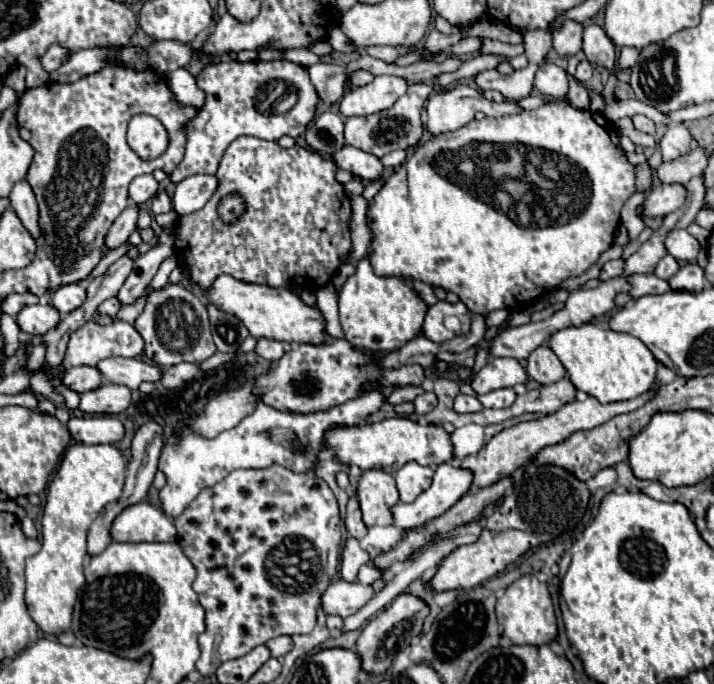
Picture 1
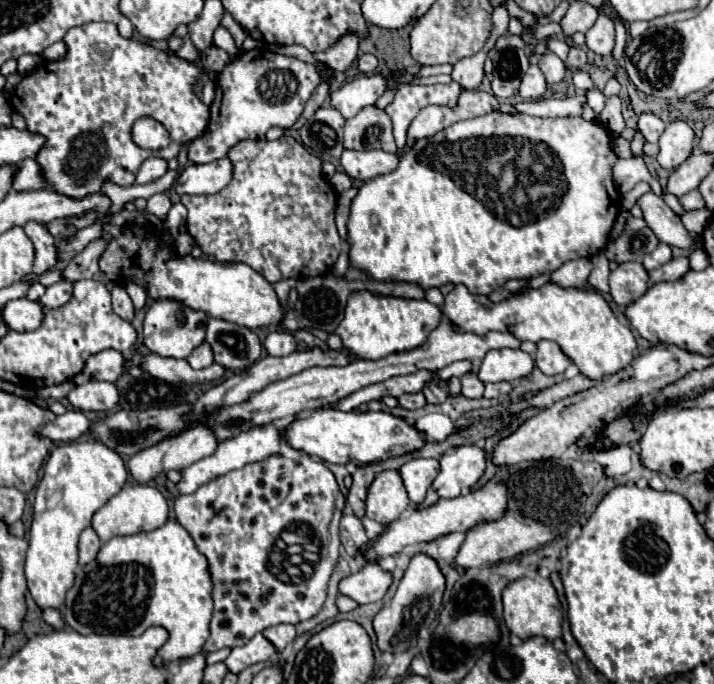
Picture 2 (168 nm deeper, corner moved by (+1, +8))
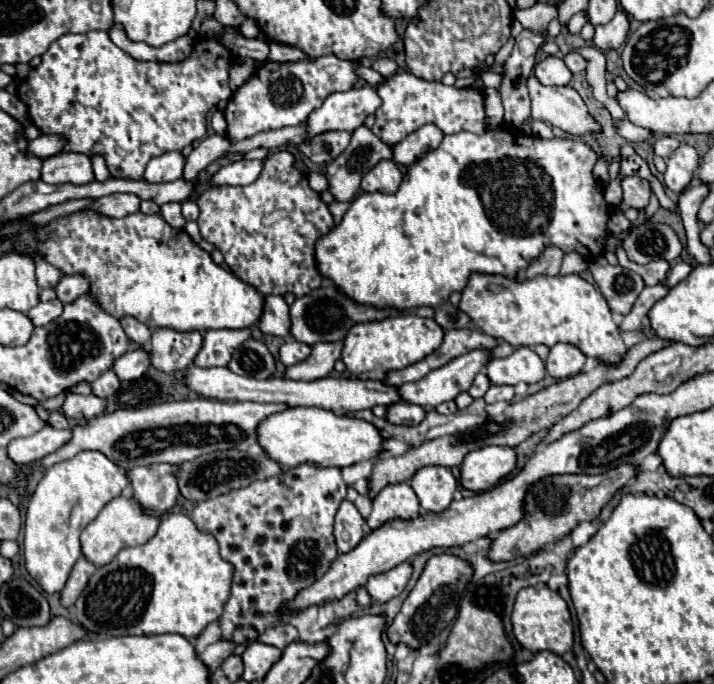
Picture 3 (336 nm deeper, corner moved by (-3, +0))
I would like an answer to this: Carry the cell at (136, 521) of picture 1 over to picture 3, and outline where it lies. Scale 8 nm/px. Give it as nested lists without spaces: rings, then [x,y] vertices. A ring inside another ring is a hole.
[[[118,496],[114,500],[110,500],[102,512],[98,514],[98,518],[94,522],[90,522],[86,526],[86,530],[82,532],[80,540],[82,540],[82,554],[94,562],[96,566],[104,566],[108,564],[122,548],[126,546],[138,546],[138,544],[146,544],[146,540],[150,540],[150,536],[154,536],[154,532],[158,530],[160,524],[160,516],[148,514],[142,504],[138,504],[138,500],[134,500],[132,496]]]

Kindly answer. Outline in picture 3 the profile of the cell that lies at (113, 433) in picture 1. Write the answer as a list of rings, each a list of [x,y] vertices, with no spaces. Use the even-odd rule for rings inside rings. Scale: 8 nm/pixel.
[[[46,424],[40,432],[26,436],[26,438],[16,438],[8,444],[8,456],[18,462],[18,464],[34,464],[48,456],[50,452],[56,452],[64,444],[70,442],[72,430],[58,430]]]

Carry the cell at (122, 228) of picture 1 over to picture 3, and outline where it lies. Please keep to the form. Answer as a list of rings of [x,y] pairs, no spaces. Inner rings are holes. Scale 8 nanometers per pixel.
[[[62,276],[62,280],[56,286],[56,294],[62,304],[74,302],[78,296],[86,294],[90,290],[90,284],[86,276]]]

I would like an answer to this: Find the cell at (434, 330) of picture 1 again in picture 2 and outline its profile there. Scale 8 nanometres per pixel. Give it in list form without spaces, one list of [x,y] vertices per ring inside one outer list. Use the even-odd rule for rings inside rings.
[[[546,282],[540,288],[516,292],[506,300],[494,304],[470,294],[466,286],[460,284],[446,296],[444,316],[454,322],[458,330],[470,330],[478,334],[486,334],[492,330],[510,332],[520,342],[554,340],[562,348],[562,352],[580,368],[580,372],[592,380],[602,380],[630,366],[636,350],[632,330],[620,324],[604,296],[588,286],[562,288],[554,282]]]

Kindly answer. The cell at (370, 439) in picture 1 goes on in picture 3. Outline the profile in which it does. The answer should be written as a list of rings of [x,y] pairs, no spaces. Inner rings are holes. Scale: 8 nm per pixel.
[[[288,408],[268,416],[258,426],[258,442],[266,454],[284,468],[306,462],[314,466],[344,468],[378,458],[384,452],[384,436],[374,424],[350,416],[336,416],[324,408]]]

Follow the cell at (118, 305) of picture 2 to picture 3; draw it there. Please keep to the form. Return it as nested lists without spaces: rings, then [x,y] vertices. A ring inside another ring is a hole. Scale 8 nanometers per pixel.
[[[124,316],[120,322],[122,322],[122,328],[124,328],[124,332],[128,334],[128,338],[130,338],[132,342],[136,342],[136,344],[146,344],[146,342],[150,340],[150,330],[148,330],[146,324],[134,320],[132,316]]]

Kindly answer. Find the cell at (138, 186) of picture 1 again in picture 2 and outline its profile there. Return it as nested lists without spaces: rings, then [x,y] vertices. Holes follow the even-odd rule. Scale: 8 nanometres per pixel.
[[[152,156],[148,160],[142,162],[140,166],[140,172],[136,174],[136,184],[148,184],[148,182],[154,182],[158,178],[162,178],[168,170],[168,162],[164,158],[158,158],[158,156]]]

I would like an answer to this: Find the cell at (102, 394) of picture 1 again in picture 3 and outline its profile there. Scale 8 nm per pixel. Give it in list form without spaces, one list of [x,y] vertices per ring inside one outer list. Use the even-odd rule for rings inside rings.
[[[66,392],[66,400],[64,400],[62,410],[64,410],[66,418],[92,420],[94,416],[98,416],[106,410],[106,400],[98,398],[94,394],[82,396],[82,394],[76,394],[76,392]]]

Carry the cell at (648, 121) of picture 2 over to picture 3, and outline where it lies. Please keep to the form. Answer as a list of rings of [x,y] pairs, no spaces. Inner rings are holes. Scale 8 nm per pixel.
[[[660,136],[654,140],[654,154],[662,156],[662,158],[668,158],[672,154],[674,148],[678,148],[678,138],[674,136]]]

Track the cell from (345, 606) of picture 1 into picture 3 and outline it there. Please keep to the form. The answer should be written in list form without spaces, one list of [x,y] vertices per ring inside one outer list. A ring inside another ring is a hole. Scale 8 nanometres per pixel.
[[[400,564],[384,574],[376,574],[368,580],[366,584],[366,590],[372,598],[374,604],[386,604],[390,602],[392,598],[396,598],[408,584],[410,580],[410,574],[412,574],[412,568],[410,564]]]

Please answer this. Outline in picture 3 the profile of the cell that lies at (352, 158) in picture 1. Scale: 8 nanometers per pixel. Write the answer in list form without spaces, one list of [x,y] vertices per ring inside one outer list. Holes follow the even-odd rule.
[[[382,160],[366,176],[362,176],[360,188],[364,192],[396,192],[402,184],[402,172],[396,162]]]

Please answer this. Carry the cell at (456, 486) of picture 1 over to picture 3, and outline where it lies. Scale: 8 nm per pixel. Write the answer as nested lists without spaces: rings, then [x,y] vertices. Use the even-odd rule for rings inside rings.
[[[484,446],[472,450],[460,464],[460,484],[472,492],[490,490],[514,470],[514,462],[514,448],[508,446]]]

